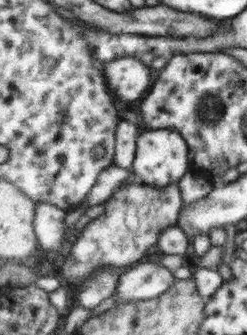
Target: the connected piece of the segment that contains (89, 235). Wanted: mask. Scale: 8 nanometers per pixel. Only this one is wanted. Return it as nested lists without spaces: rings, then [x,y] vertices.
[[[175,183],[158,189],[152,186],[123,186],[116,189],[111,199],[104,204],[105,210],[96,219],[87,224],[87,227],[74,240],[69,248],[69,255],[66,256],[62,266],[61,278],[69,284],[80,284],[94,275],[94,272],[102,268],[132,268],[146,256],[146,252],[159,243],[161,232],[169,226],[175,226],[180,217],[180,211],[184,208],[182,189],[180,184]]]

